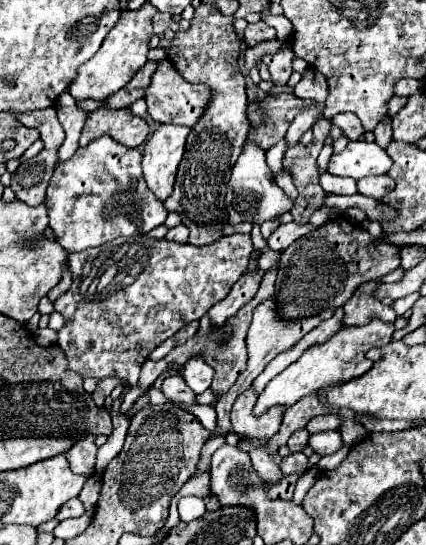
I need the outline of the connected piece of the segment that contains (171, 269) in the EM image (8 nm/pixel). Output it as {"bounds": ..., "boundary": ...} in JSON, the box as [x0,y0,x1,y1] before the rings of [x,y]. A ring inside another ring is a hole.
{"bounds":[54,233,252,387],"boundary":[[[250,233],[220,237],[204,247],[134,235],[72,253],[72,287],[54,303],[54,311],[68,319],[58,331],[58,345],[70,369],[84,379],[128,379],[129,386],[134,387],[140,367],[152,349],[190,321],[200,319],[230,293],[232,285],[246,271],[252,249]],[[98,269],[118,269],[116,275],[134,275],[134,283],[128,287],[122,287],[118,281],[106,285],[106,273],[98,273]]]}

